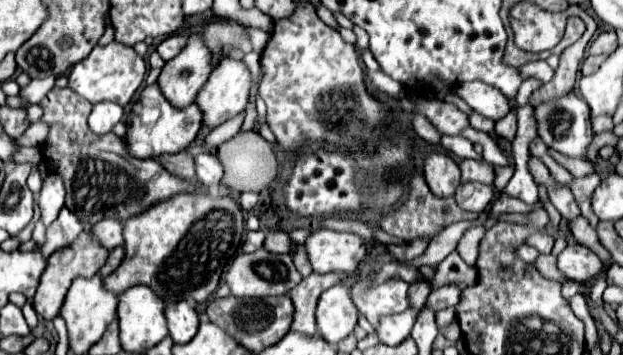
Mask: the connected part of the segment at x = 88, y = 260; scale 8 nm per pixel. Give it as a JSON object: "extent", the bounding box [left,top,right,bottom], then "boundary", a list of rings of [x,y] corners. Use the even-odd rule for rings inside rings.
{"extent":[34,232,110,320],"boundary":[[[82,232],[80,238],[76,238],[66,250],[58,250],[54,252],[50,258],[48,258],[48,266],[40,278],[40,286],[36,290],[36,296],[34,296],[34,310],[46,318],[46,320],[52,320],[54,316],[60,314],[60,306],[64,304],[64,298],[66,298],[66,292],[72,284],[74,278],[78,276],[84,276],[84,278],[90,278],[94,276],[106,262],[110,250],[106,250],[104,246],[98,246],[98,240],[94,238],[92,232]]]}

